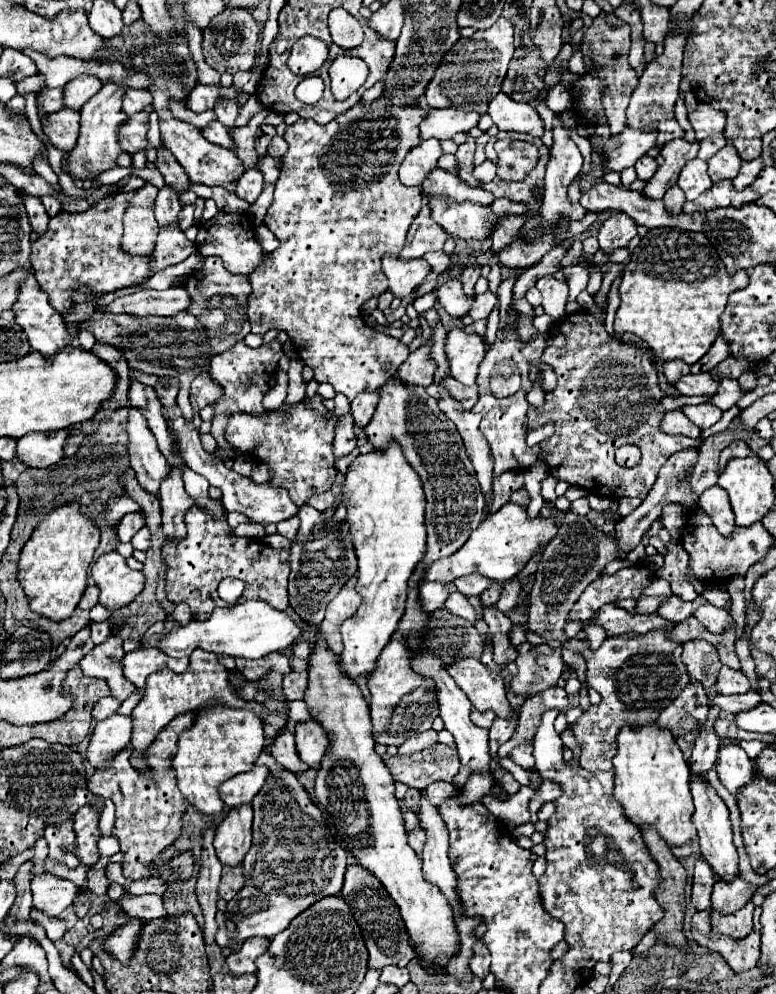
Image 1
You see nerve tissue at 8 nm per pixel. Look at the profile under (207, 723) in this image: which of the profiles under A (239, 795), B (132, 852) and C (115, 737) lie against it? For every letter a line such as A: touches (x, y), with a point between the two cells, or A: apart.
A: touches (228, 779)
B: touches (173, 758)
C: apart

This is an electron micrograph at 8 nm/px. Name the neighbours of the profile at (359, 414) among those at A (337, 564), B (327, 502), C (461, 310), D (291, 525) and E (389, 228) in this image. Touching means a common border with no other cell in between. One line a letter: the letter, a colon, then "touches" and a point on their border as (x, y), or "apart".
A: apart
B: apart
C: apart
D: apart
E: touches (363, 392)

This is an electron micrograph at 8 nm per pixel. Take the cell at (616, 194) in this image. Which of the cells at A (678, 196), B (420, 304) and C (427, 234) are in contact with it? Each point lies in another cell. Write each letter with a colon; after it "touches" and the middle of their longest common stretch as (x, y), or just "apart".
A: touches (667, 209)
B: apart
C: apart

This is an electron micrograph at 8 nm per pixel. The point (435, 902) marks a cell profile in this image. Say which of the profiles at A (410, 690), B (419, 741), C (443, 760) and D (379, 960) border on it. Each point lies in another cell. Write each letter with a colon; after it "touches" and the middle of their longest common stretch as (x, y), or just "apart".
A: touches (371, 722)
B: apart
C: touches (388, 769)
D: touches (393, 901)

